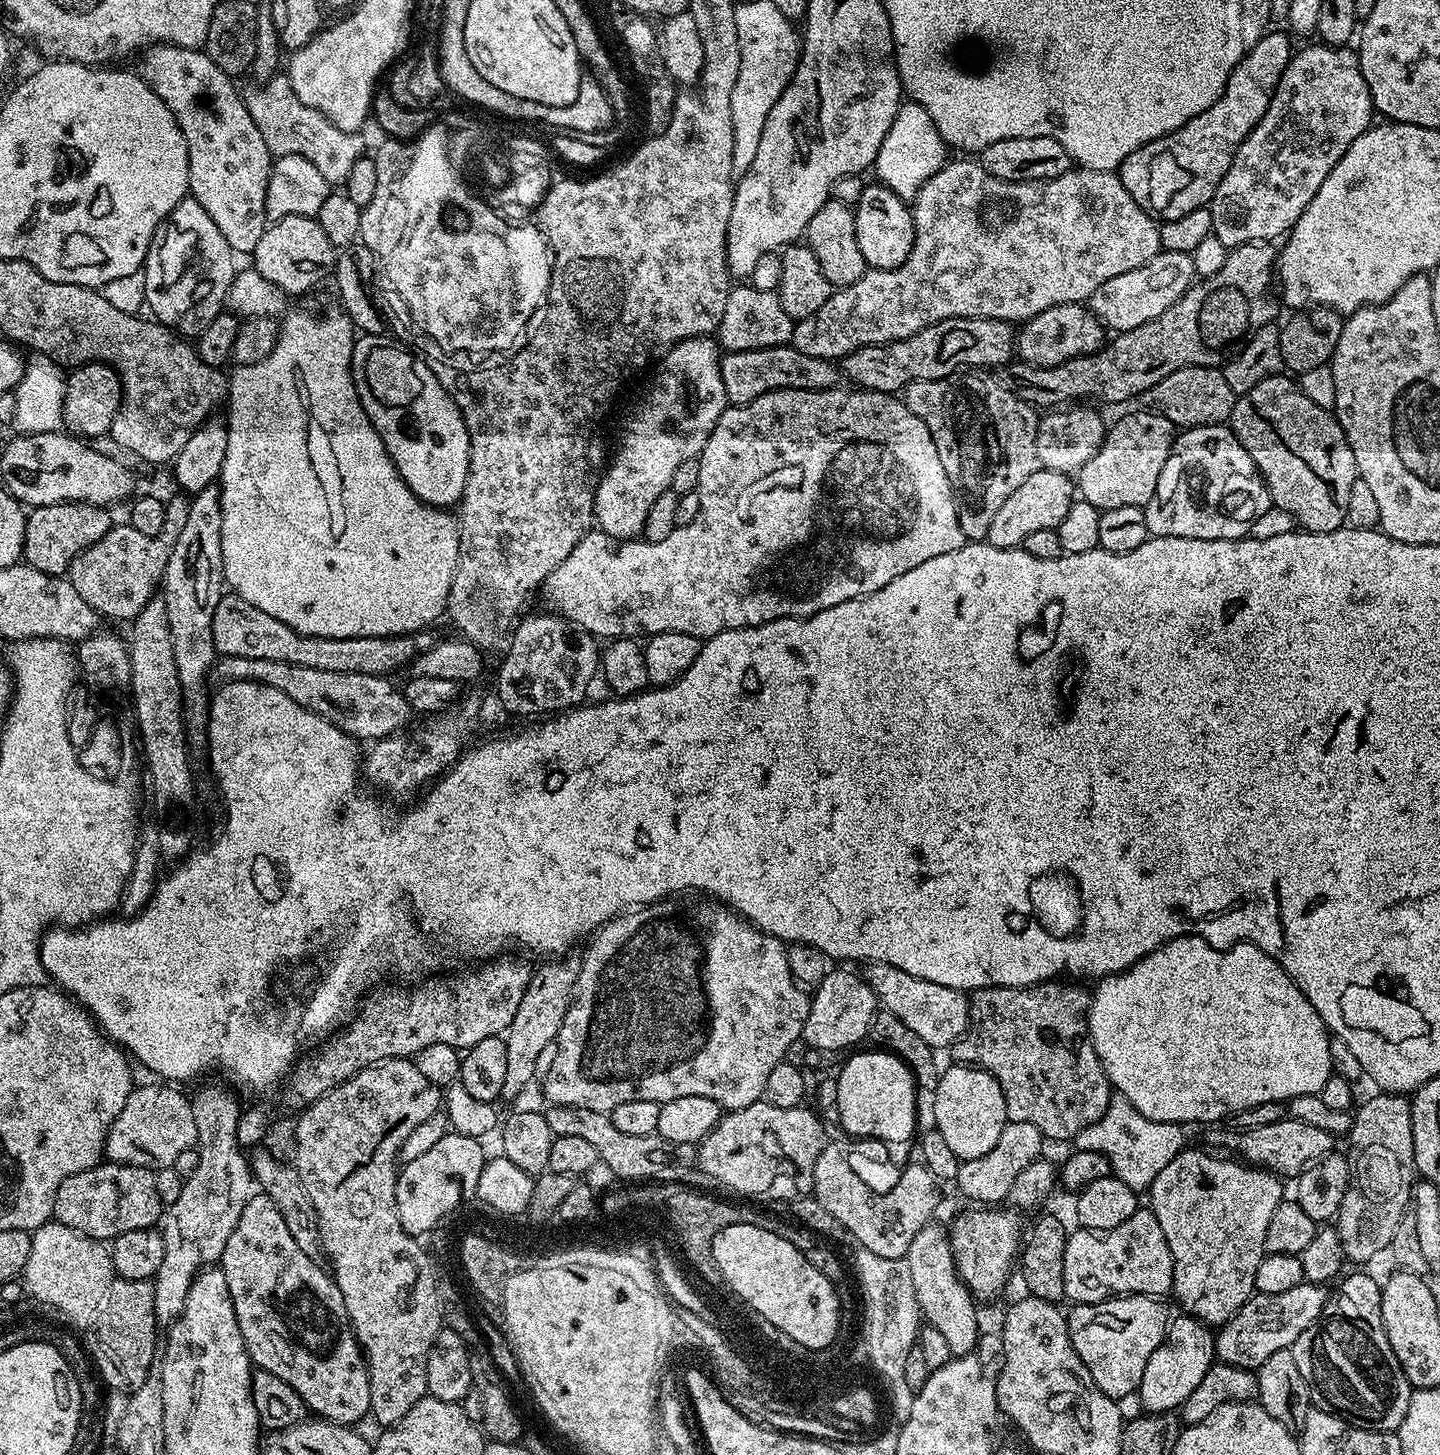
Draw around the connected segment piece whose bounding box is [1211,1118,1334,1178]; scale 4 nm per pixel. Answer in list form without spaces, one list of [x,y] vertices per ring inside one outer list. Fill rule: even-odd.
[[[1285,1118],[1276,1124],[1264,1125],[1261,1128],[1229,1130],[1223,1132],[1220,1126],[1211,1129],[1212,1140],[1216,1144],[1225,1144],[1233,1148],[1249,1165],[1265,1169],[1281,1178],[1299,1177],[1309,1164],[1333,1151],[1334,1138],[1326,1130],[1318,1130],[1318,1126],[1310,1126],[1310,1122]]]

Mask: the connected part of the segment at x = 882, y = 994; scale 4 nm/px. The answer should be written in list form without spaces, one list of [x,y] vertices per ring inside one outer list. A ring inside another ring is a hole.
[[[872,962],[862,972],[865,983],[876,995],[879,1007],[900,1019],[903,1026],[918,1034],[933,1050],[951,1049],[952,1045],[968,1031],[970,1000],[958,988],[938,986],[938,982],[926,982],[926,978],[914,978],[898,966],[886,962]]]

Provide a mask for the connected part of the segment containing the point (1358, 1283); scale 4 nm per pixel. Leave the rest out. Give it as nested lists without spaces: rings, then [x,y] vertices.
[[[1364,1270],[1352,1271],[1356,1272],[1349,1271],[1335,1285],[1336,1292],[1334,1288],[1328,1301],[1324,1303],[1320,1317],[1292,1345],[1294,1362],[1298,1362],[1298,1371],[1301,1372],[1304,1386],[1308,1390],[1308,1399],[1315,1407],[1359,1428],[1375,1432],[1396,1432],[1402,1418],[1406,1418],[1406,1410],[1414,1389],[1404,1371],[1400,1369],[1398,1358],[1386,1338],[1382,1322],[1381,1281],[1367,1276]]]

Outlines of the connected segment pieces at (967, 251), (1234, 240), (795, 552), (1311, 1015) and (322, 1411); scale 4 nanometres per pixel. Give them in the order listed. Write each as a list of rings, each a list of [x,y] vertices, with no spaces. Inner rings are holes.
[[[949,159],[944,167],[938,170],[938,174],[930,177],[920,188],[920,193],[917,194],[912,208],[916,237],[906,262],[902,262],[902,266],[894,270],[878,270],[877,268],[865,270],[862,278],[858,278],[858,282],[833,291],[826,306],[822,306],[822,310],[818,310],[810,318],[795,321],[790,341],[791,347],[802,350],[802,354],[836,362],[861,347],[869,348],[875,344],[905,340],[918,334],[918,330],[926,326],[950,318],[990,318],[991,320],[1025,322],[1055,304],[1079,304],[1087,301],[1088,297],[1094,294],[1094,290],[1102,286],[1102,282],[1110,282],[1110,278],[1118,278],[1118,274],[1126,274],[1126,270],[1134,270],[1142,266],[1162,250],[1157,221],[1149,216],[1146,210],[1142,210],[1142,206],[1138,206],[1134,198],[1130,198],[1130,193],[1127,192],[1126,186],[1122,186],[1119,175],[1115,171],[1099,172],[1076,166],[1053,180],[1029,180],[1027,184],[1015,184],[1006,182],[1002,178],[994,178],[994,174],[986,171],[975,159],[960,159],[964,160]]]
[[[1323,42],[1315,43],[1310,45],[1309,48],[1302,49],[1301,52],[1299,49],[1292,59],[1288,61],[1278,86],[1272,92],[1272,101],[1266,110],[1266,114],[1262,114],[1262,118],[1252,127],[1251,134],[1244,139],[1242,146],[1234,154],[1234,162],[1230,162],[1230,170],[1226,170],[1226,178],[1222,178],[1222,182],[1218,182],[1218,190],[1214,190],[1214,198],[1210,205],[1212,212],[1211,235],[1216,236],[1218,242],[1224,244],[1225,249],[1231,250],[1253,242],[1276,242],[1280,235],[1283,237],[1285,234],[1291,233],[1293,226],[1296,225],[1296,220],[1304,213],[1306,206],[1310,206],[1314,194],[1318,194],[1322,182],[1326,182],[1330,170],[1334,170],[1334,166],[1338,166],[1342,154],[1346,154],[1346,150],[1350,150],[1354,138],[1362,135],[1367,128],[1373,127],[1374,119],[1372,120],[1372,116],[1374,117],[1374,109],[1368,83],[1366,78],[1362,78],[1359,55],[1353,49],[1351,52],[1351,47],[1348,46],[1333,46]]]
[[[837,386],[826,392],[778,390],[762,394],[749,404],[725,408],[698,457],[698,518],[694,518],[690,526],[676,527],[668,537],[662,538],[662,542],[653,544],[638,538],[617,543],[602,531],[589,530],[544,579],[542,591],[552,607],[549,609],[567,620],[569,625],[597,638],[632,638],[637,635],[635,632],[677,632],[697,636],[703,642],[727,628],[753,628],[791,616],[813,616],[830,606],[838,606],[838,602],[861,600],[863,596],[882,590],[882,586],[890,586],[894,578],[906,574],[906,570],[914,570],[914,566],[922,566],[929,558],[938,558],[938,554],[950,554],[950,550],[961,548],[966,541],[962,526],[958,526],[950,478],[946,478],[946,470],[942,470],[942,458],[938,458],[938,446],[934,446],[926,422],[911,412],[899,395],[871,390],[843,392],[842,389]]]
[[[1179,936],[1173,940],[1167,940],[1166,943],[1158,945],[1150,954],[1142,957],[1137,964],[1130,965],[1125,972],[1115,972],[1112,976],[1103,977],[1099,981],[1100,984],[1096,989],[1091,989],[1090,999],[1088,1001],[1088,1036],[1092,1040],[1094,1050],[1100,1059],[1100,1065],[1104,1068],[1104,1074],[1109,1084],[1119,1095],[1125,1096],[1130,1102],[1130,1106],[1134,1106],[1134,1110],[1138,1110],[1138,1114],[1142,1114],[1148,1120],[1154,1122],[1162,1122],[1163,1124],[1179,1124],[1181,1126],[1189,1126],[1188,1124],[1208,1124],[1220,1122],[1223,1116],[1232,1118],[1236,1113],[1245,1111],[1247,1108],[1262,1106],[1263,1103],[1274,1102],[1290,1102],[1295,1096],[1315,1096],[1322,1090],[1322,1086],[1326,1086],[1326,1082],[1334,1074],[1331,1056],[1330,1056],[1330,1031],[1322,1022],[1322,1018],[1318,1014],[1318,1010],[1314,1010],[1314,1006],[1310,1006],[1310,1002],[1306,998],[1306,994],[1302,994],[1302,990],[1295,984],[1286,974],[1286,970],[1274,958],[1270,958],[1270,954],[1266,954],[1258,946],[1253,944],[1238,943],[1232,948],[1215,948],[1210,946],[1200,936]]]
[[[259,1194],[246,1202],[233,1233],[226,1241],[218,1266],[226,1274],[234,1314],[253,1365],[294,1386],[309,1413],[333,1424],[359,1425],[359,1420],[370,1412],[368,1365],[353,1335],[342,1294],[333,1277],[327,1271],[324,1273],[317,1261],[302,1254],[270,1197]]]

